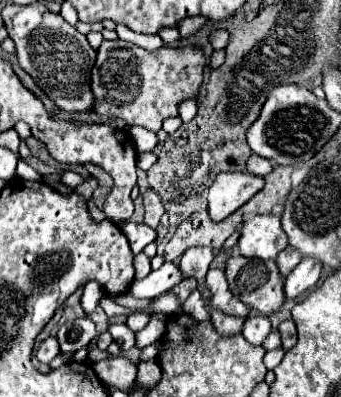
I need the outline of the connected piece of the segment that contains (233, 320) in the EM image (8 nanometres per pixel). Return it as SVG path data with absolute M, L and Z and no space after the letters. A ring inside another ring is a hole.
M211 313L211 321L221 337L233 337L241 333L241 325L245 323L245 317L227 317L223 313Z

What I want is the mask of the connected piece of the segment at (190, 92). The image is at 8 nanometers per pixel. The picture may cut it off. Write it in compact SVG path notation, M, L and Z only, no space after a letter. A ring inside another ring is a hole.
M123 39L103 41L97 49L97 61L91 71L91 89L95 95L93 111L99 115L119 117L131 127L139 125L157 133L167 117L179 115L179 103L197 99L207 63L207 55L199 45L163 45L155 51L147 51Z

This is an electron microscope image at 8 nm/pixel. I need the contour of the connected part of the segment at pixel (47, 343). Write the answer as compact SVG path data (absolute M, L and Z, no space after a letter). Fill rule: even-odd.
M49 337L49 339L45 339L43 343L41 343L41 347L37 349L37 359L41 361L41 363L51 363L51 359L53 357L57 357L59 355L59 345L57 345L57 339L55 337Z

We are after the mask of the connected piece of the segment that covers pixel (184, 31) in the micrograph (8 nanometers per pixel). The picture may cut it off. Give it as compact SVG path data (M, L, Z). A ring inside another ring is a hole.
M187 17L187 19L183 19L183 21L179 21L179 25L177 25L177 29L179 29L179 33L181 33L181 37L189 37L191 33L195 33L197 29L201 29L203 25L205 25L205 17Z

